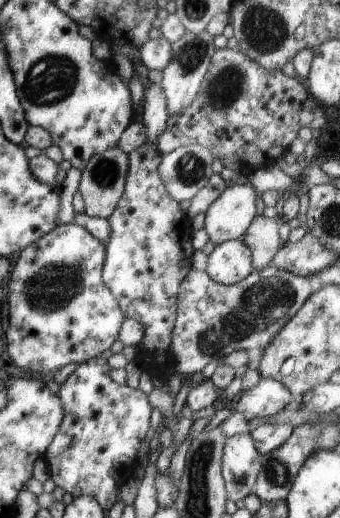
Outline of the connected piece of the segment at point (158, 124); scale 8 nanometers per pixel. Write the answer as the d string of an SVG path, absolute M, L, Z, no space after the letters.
M148 84L144 91L142 122L147 134L146 143L153 146L167 124L167 98L160 84Z

